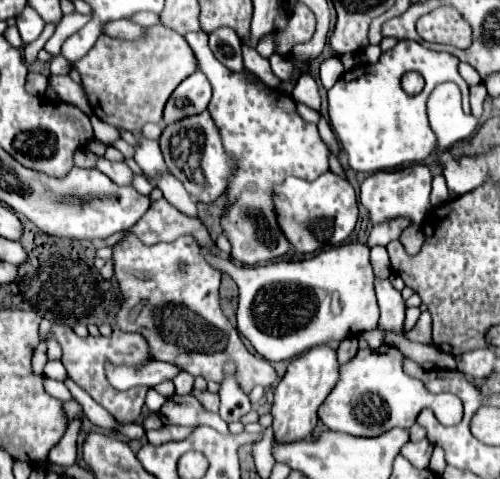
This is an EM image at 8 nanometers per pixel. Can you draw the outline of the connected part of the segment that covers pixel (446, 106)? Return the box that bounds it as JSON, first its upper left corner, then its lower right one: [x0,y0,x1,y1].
[428,84,478,152]

